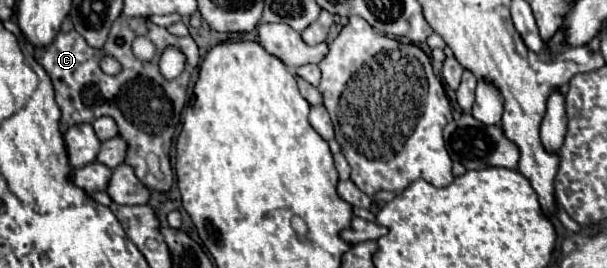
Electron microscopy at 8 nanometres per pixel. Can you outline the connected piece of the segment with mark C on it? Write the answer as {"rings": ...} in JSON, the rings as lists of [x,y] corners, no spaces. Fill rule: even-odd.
{"rings":[[[118,16],[118,20],[114,22],[108,42],[104,44],[104,48],[98,52],[96,48],[90,48],[86,44],[86,40],[82,36],[78,36],[78,32],[60,32],[52,44],[42,46],[42,48],[34,48],[34,58],[42,64],[42,68],[48,72],[54,90],[56,90],[56,102],[60,106],[62,118],[60,118],[60,130],[66,132],[72,124],[76,124],[76,120],[72,118],[74,112],[82,112],[88,110],[92,112],[96,118],[100,116],[110,116],[114,118],[122,140],[126,140],[128,150],[126,150],[126,164],[130,164],[130,168],[134,168],[134,174],[138,176],[138,180],[150,188],[150,192],[170,192],[172,188],[172,168],[170,168],[170,146],[172,146],[172,136],[180,118],[180,112],[184,108],[186,102],[186,90],[188,90],[188,82],[190,82],[190,72],[198,66],[200,56],[198,56],[198,46],[194,42],[192,36],[174,36],[170,34],[166,28],[154,26],[148,18],[126,18],[126,16]],[[122,36],[126,40],[124,46],[116,46],[114,40]],[[138,36],[146,36],[150,42],[154,42],[156,46],[156,58],[150,62],[142,62],[132,54],[130,44],[134,42],[134,38]],[[168,44],[176,44],[182,48],[182,52],[186,54],[186,70],[184,74],[180,74],[174,82],[166,82],[162,80],[160,72],[158,72],[158,58],[162,54],[162,50]],[[98,54],[100,56],[114,56],[120,64],[122,64],[122,72],[118,76],[106,76],[102,74],[102,70],[98,68]],[[148,152],[154,152],[160,158],[160,168],[164,172],[164,182],[156,180],[152,176],[152,172],[148,170],[146,164],[146,156]]]}

